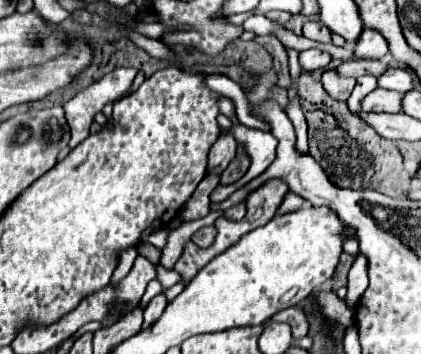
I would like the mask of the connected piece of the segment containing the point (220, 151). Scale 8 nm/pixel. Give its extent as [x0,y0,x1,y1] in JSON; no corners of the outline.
[208,132,237,170]

